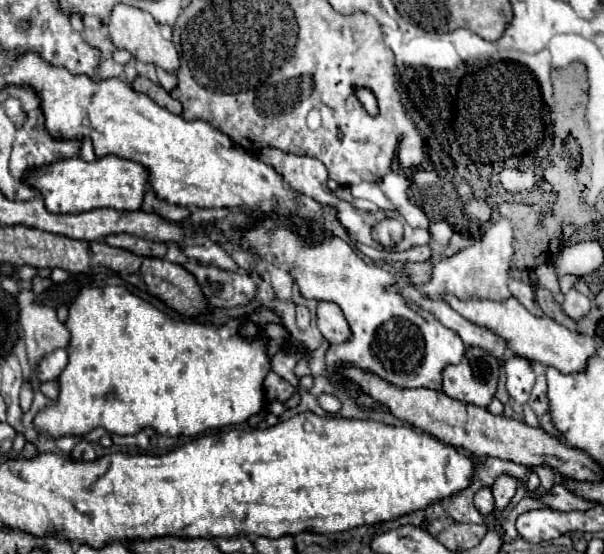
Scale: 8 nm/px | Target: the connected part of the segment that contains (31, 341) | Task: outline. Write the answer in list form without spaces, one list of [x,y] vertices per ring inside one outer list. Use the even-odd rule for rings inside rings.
[[[22,288],[16,300],[20,307],[20,325],[24,331],[28,361],[34,371],[32,375],[36,375],[34,365],[54,349],[66,347],[70,333],[64,323],[58,321],[56,309],[36,303],[34,295],[26,295],[28,291]]]

